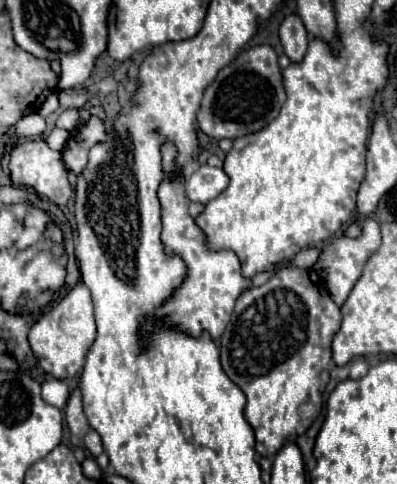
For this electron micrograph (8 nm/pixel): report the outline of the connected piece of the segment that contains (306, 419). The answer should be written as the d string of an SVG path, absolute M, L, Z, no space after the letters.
M283 268L263 286L241 294L231 314L231 322L221 336L221 364L227 376L245 392L245 418L255 432L255 450L259 456L273 458L281 446L303 434L319 416L321 390L329 382L331 340L341 326L341 310L331 300L323 278L317 282L313 268Z

